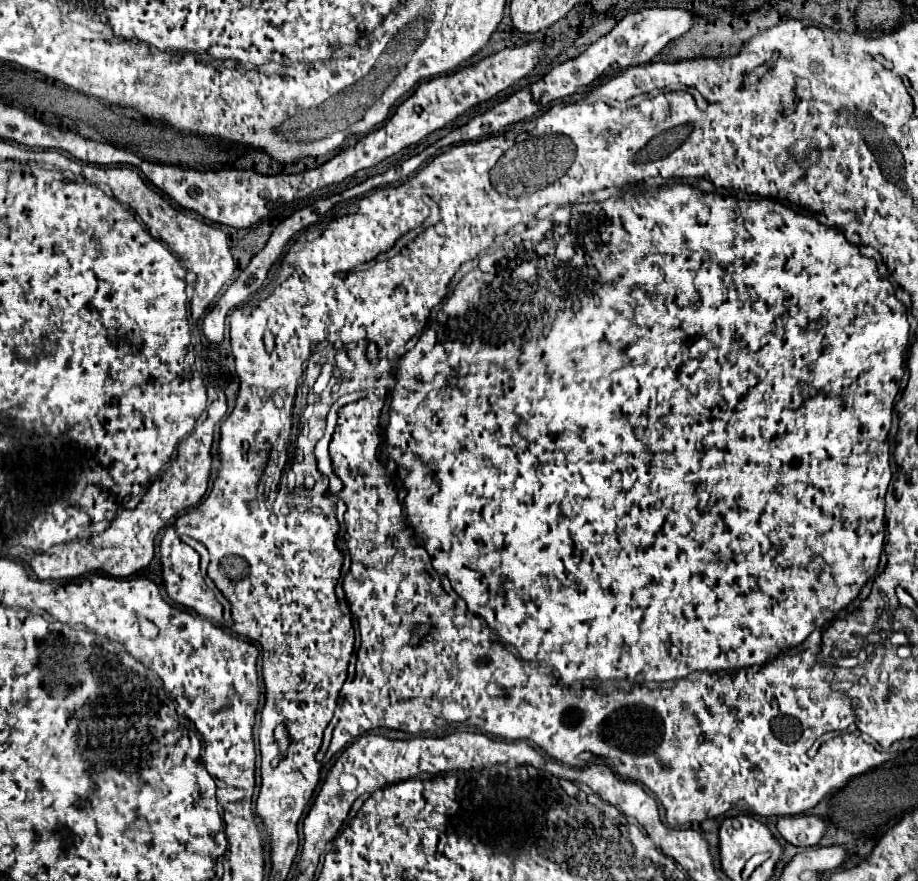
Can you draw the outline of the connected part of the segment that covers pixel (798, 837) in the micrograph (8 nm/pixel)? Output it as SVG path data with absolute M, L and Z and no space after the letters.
M796 815L778 819L780 835L796 847L814 847L826 833L826 823L818 815Z

